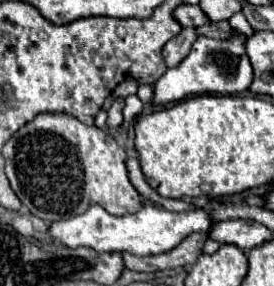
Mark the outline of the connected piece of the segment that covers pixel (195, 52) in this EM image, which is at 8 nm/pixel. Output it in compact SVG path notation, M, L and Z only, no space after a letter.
M233 31L233 35L225 41L199 37L193 43L191 53L177 65L167 69L161 79L155 83L155 95L153 103L167 105L173 101L181 101L189 95L201 95L201 93L221 93L221 95L233 95L243 93L249 89L253 81L253 69L249 63L249 57L245 53L247 35Z

